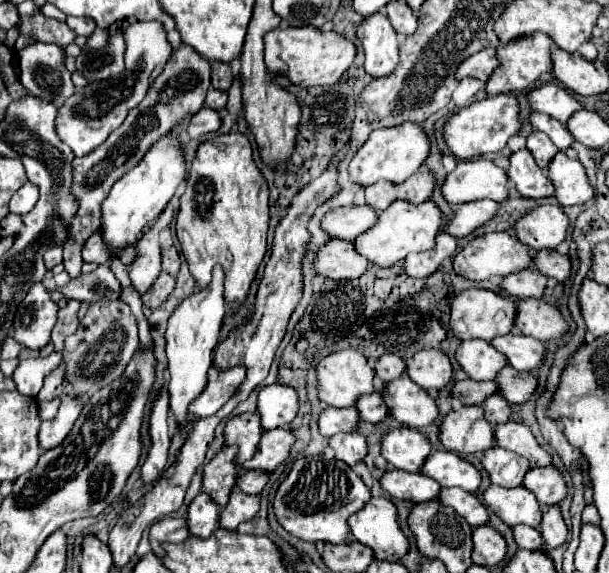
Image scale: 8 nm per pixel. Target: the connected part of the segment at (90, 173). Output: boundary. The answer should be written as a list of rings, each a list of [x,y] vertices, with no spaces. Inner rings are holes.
[[[181,43],[169,57],[163,73],[151,83],[147,97],[139,103],[139,107],[131,109],[121,127],[117,127],[107,141],[91,151],[85,157],[73,159],[73,195],[77,195],[79,211],[77,217],[71,223],[71,235],[69,243],[63,247],[63,265],[71,279],[77,279],[81,275],[83,259],[81,259],[81,247],[85,239],[101,227],[101,205],[105,197],[109,195],[113,183],[125,175],[125,171],[133,169],[137,161],[143,159],[147,147],[151,147],[161,135],[169,133],[177,125],[181,125],[185,113],[197,113],[203,107],[205,91],[209,89],[209,61],[197,55],[193,47]]]

